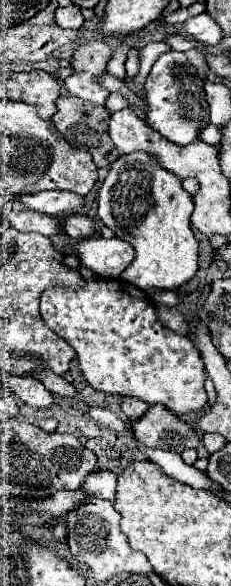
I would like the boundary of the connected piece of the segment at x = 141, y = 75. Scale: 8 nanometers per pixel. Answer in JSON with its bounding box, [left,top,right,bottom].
[133,42,169,96]

